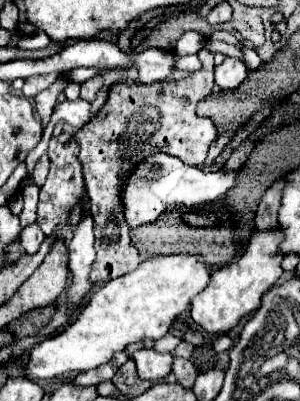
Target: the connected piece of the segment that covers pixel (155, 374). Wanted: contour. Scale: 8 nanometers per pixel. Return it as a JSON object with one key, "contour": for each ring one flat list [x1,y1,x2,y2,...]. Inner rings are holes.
{"contour":[[136,350,132,354,132,360,136,362,138,376,142,380,150,382,160,382,172,372,172,354,160,354,156,350]]}

